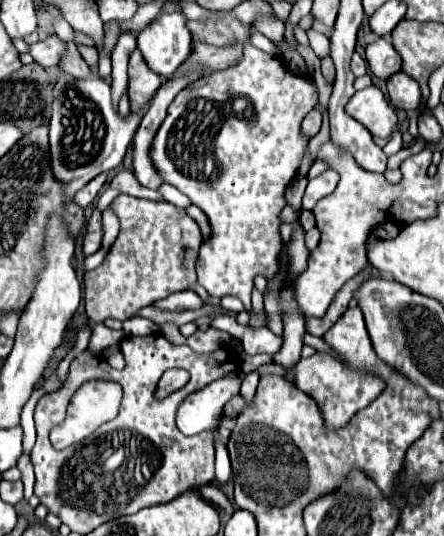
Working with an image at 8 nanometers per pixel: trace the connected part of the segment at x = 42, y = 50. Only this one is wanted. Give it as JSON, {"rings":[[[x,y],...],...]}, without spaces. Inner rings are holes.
{"rings":[[[49,36],[49,38],[39,40],[39,42],[29,46],[29,54],[33,56],[33,60],[37,64],[43,64],[43,66],[57,66],[59,56],[63,52],[65,52],[65,46],[55,36]]]}

